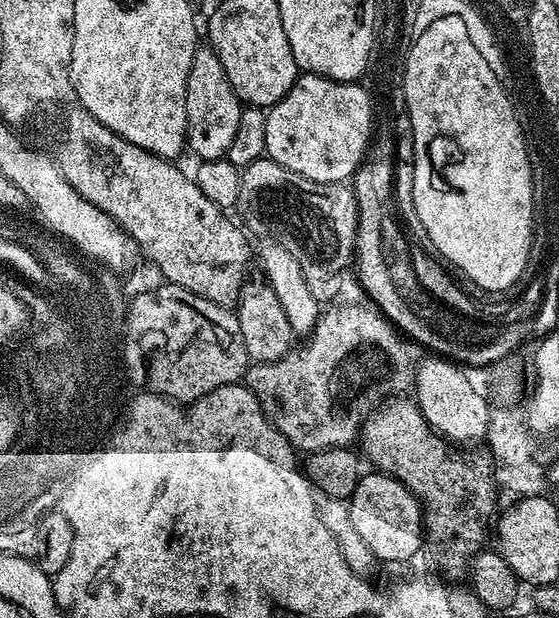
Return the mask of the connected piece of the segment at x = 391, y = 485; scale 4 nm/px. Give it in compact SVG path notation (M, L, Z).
M366 472L358 479L356 488L348 500L352 512L352 525L356 532L372 548L379 563L406 562L414 558L424 546L424 519L422 506L416 496L400 480L390 474Z

